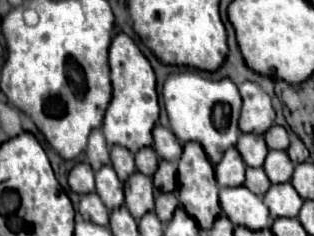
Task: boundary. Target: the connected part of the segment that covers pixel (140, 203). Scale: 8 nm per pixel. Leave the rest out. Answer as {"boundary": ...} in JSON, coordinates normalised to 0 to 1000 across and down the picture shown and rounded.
{"boundary":[[[424,729],[398,771],[398,873],[411,881],[417,915],[443,932],[455,907],[487,890],[487,771],[475,746],[455,746],[449,729]]]}

